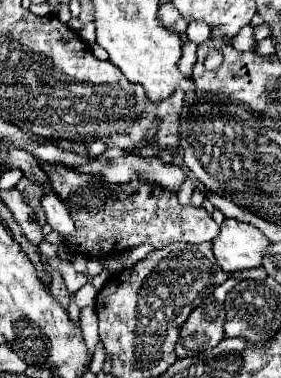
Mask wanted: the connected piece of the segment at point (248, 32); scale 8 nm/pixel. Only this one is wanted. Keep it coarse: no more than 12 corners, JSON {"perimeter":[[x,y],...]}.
{"perimeter":[[244,26],[232,40],[238,50],[252,50],[254,26]]}

